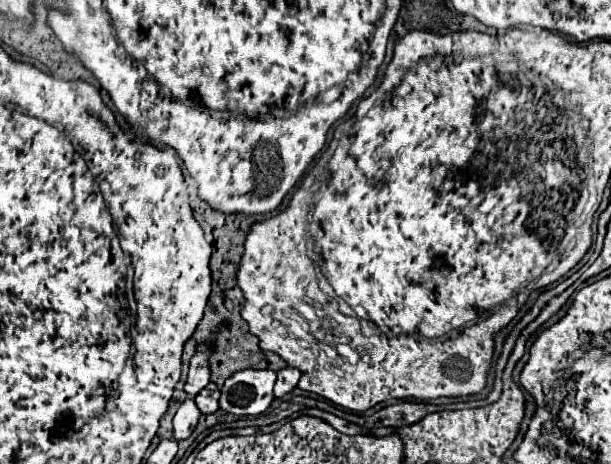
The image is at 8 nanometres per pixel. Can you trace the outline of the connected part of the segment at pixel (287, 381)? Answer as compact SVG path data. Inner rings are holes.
M286 366L282 370L278 370L278 380L276 380L276 386L274 386L274 396L276 398L282 398L286 396L288 392L292 392L300 380L300 370L298 368L292 368L292 366Z

